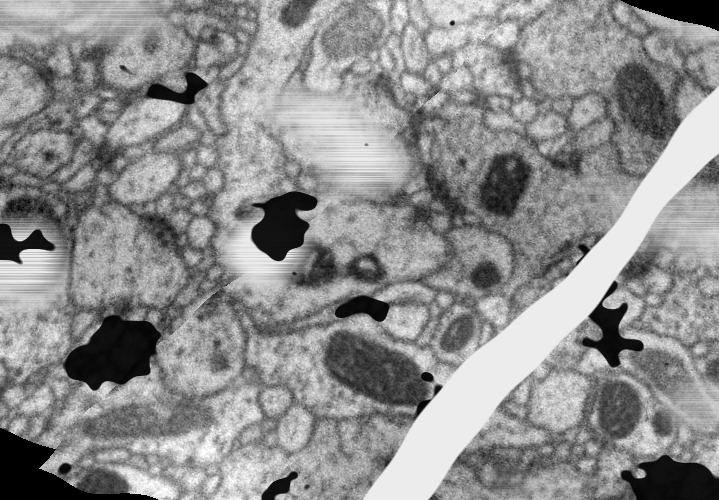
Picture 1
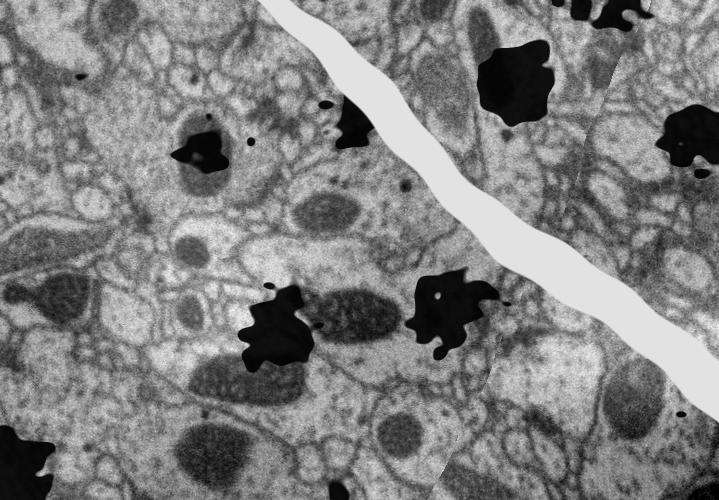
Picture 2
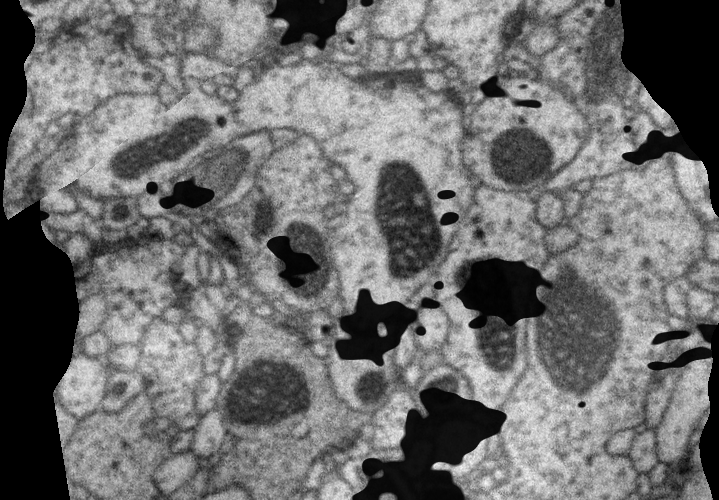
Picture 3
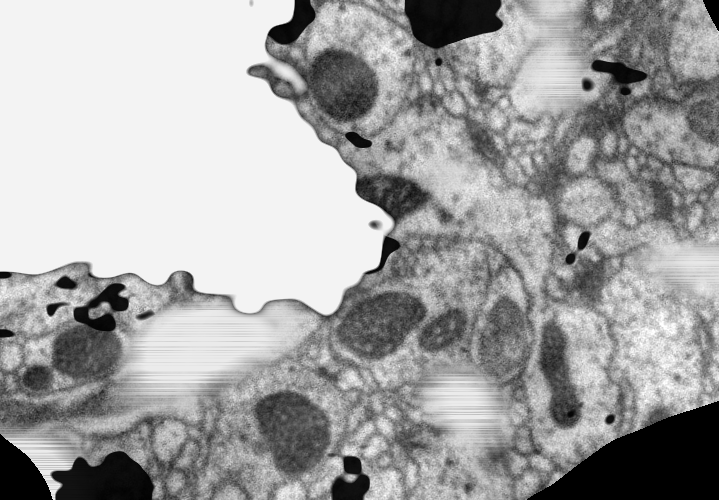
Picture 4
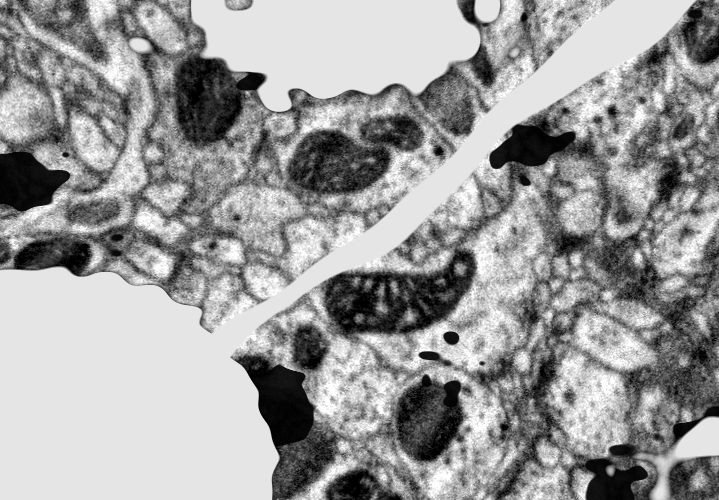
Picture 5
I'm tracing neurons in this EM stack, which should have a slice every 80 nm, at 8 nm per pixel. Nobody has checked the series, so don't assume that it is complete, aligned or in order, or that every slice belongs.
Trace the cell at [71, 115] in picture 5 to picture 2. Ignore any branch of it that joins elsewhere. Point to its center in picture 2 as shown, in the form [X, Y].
[90, 202]

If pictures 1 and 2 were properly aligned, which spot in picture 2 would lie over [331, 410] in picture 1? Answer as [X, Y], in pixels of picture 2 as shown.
[278, 433]

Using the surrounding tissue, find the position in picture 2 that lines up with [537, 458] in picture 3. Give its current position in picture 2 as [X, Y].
[107, 393]

